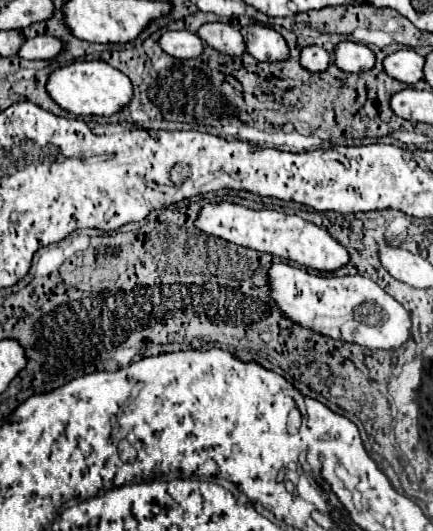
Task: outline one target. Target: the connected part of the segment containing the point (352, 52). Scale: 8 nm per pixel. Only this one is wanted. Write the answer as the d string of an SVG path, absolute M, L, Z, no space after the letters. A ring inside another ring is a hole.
M339 42L333 52L333 64L343 72L365 72L375 64L375 54L357 42Z

